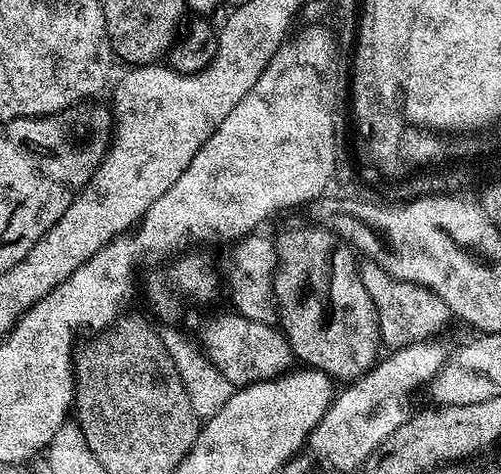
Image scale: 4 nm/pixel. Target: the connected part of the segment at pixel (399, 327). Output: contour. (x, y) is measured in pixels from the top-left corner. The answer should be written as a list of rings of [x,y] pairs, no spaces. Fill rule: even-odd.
[[[372,263],[362,264],[360,270],[363,287],[367,287],[367,295],[371,295],[377,308],[381,343],[386,350],[403,349],[408,345],[419,344],[420,341],[440,338],[440,333],[451,322],[451,314],[447,303],[443,303],[439,295],[422,285],[412,285],[395,279]]]

